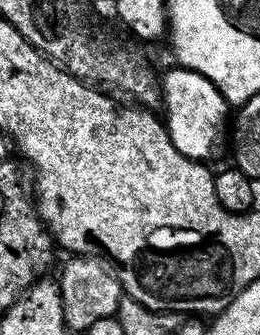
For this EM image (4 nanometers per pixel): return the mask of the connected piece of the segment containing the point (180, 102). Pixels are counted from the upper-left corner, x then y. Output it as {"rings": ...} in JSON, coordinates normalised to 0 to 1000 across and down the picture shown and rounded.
{"rings":[[[677,206],[650,212],[615,239],[619,293],[635,319],[631,364],[650,385],[650,406],[723,475],[804,481],[804,472],[873,427],[873,379],[865,391],[865,328],[873,310],[850,269],[796,230],[746,212]]]}

